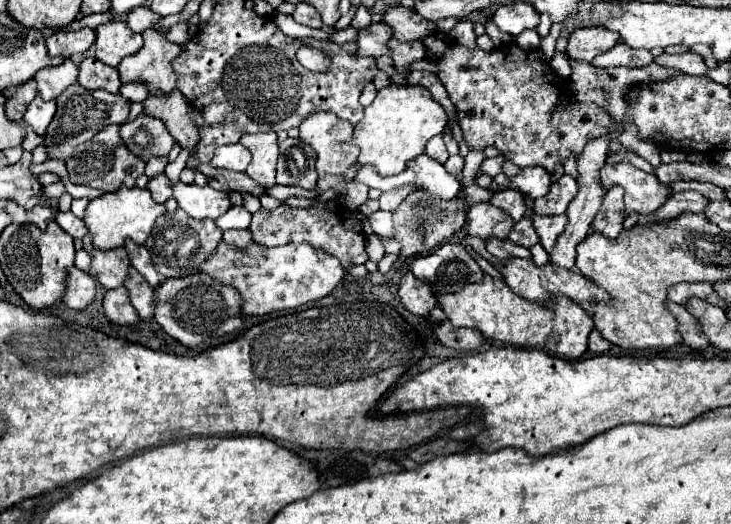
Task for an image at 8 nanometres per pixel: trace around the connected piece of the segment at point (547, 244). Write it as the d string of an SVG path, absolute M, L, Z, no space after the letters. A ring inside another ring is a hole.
M532 215L532 221L544 249L550 251L556 243L556 237L564 231L568 217L566 215Z

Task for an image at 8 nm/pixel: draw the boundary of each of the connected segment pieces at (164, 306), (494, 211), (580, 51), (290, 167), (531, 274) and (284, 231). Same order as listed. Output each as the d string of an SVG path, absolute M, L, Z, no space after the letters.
M196 273L190 277L172 277L164 279L158 287L154 287L154 319L158 325L176 341L180 341L186 347L196 347L196 345L216 345L214 337L224 337L232 335L242 329L242 319L240 319L240 305L242 299L238 291L230 285L222 285L214 281L212 277L204 273Z
M474 203L468 209L468 231L470 235L478 235L484 241L490 237L506 239L514 227L514 219L500 207L492 203Z
M580 27L570 33L566 53L576 61L592 61L596 55L610 51L620 35L604 27Z
M288 137L286 141L280 143L276 183L314 189L318 183L318 173L314 165L316 165L314 149L310 149L310 145L302 143L300 139Z
M508 257L502 261L502 267L498 267L498 271L502 273L506 285L516 291L520 297L526 297L530 301L536 301L536 303L544 303L548 299L548 293L550 295L556 295L556 293L562 293L566 295L568 299L576 301L576 303L592 303L592 301L608 301L606 293L594 285L594 281L588 281L582 273L578 271L570 271L570 269L564 269L564 267L558 267L554 263L548 263L544 267L536 267L532 259L518 259L518 257Z
M324 203L308 207L308 209L288 207L288 205L282 205L278 209L274 209L274 211L260 209L258 213L252 215L250 231L254 235L254 243L262 243L262 245L288 243L288 241L306 241L306 243L310 243L314 247L320 247L326 253L338 257L342 261L344 269L348 269L348 265L366 263L368 261L366 237L360 231L348 231L348 229L344 229L340 215L328 211Z

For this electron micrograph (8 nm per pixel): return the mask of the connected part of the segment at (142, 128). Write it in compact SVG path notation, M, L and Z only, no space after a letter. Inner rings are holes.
M140 113L134 121L122 123L120 137L126 147L144 161L154 155L168 155L174 145L174 137L168 133L166 125L158 117L150 117L146 113Z

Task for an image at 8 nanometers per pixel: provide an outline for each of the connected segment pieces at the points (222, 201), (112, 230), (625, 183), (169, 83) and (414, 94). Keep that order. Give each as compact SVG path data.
M170 181L170 187L174 189L178 205L194 219L218 219L232 207L228 191L216 191L208 185L184 185L182 181Z
M120 187L114 193L104 193L104 195L96 197L96 199L92 199L88 203L88 207L86 207L84 223L86 223L86 227L88 227L90 235L92 235L92 245L96 249L116 249L116 247L122 247L128 237L134 243L142 245L148 239L154 221L164 211L166 211L166 207L162 203L156 203L148 189Z
M628 163L604 165L602 185L604 189L610 189L612 185L624 187L626 215L630 211L636 211L640 215L652 215L672 195L670 185L662 185L652 173L644 173Z
M144 31L142 37L144 47L134 55L124 57L118 65L122 83L144 81L150 93L174 91L178 79L174 77L174 69L170 69L170 59L174 59L182 47L168 43L156 31Z
M390 83L388 87L382 87L378 91L376 99L366 107L364 119L354 127L354 137L352 139L360 147L358 163L360 165L374 165L382 175L398 175L406 167L406 161L410 161L410 159L414 159L414 157L424 153L426 143L434 135L444 133L446 123L448 123L448 115L444 111L444 107L434 103L434 99L430 97L430 93L426 93L426 89Z

